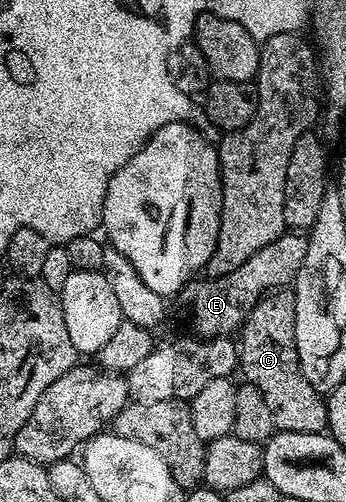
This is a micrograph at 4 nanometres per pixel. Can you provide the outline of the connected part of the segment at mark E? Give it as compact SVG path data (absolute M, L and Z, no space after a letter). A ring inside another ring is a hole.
M298 231L281 233L268 247L260 247L244 267L228 271L223 277L195 279L183 287L180 294L190 304L190 321L194 324L193 332L203 339L230 335L241 330L246 317L256 307L256 303L268 293L285 290L293 286L300 267L304 263L307 238Z

